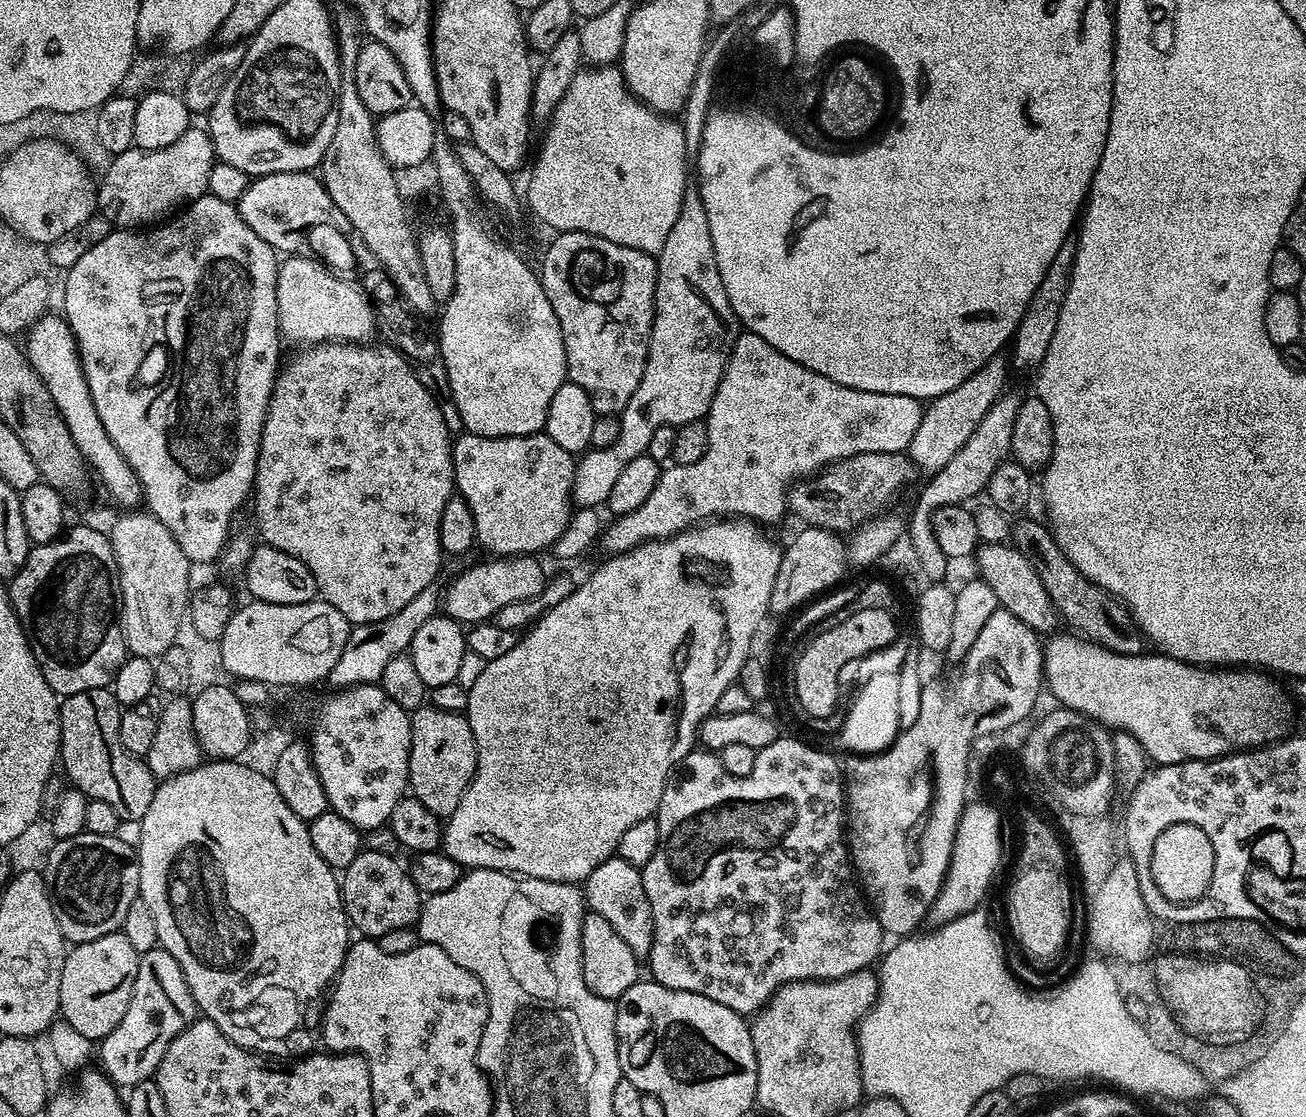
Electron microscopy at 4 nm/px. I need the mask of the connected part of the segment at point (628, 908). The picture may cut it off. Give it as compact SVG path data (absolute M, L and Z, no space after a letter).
M619 858L607 860L583 881L582 891L587 907L602 914L602 918L606 918L610 926L614 926L614 931L622 938L622 942L626 942L626 946L630 946L635 956L647 957L652 949L654 922L650 914L650 902L646 898L641 869L630 866L630 862Z

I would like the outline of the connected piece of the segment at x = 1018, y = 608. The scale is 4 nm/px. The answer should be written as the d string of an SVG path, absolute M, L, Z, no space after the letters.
M981 543L974 553L975 560L979 579L994 590L996 603L1003 611L1014 614L1014 618L1037 634L1048 634L1055 629L1052 627L1058 624L1056 607L1050 602L1050 594L1046 594L1046 586L1042 586L1042 578L1038 578L1038 570L1011 543Z

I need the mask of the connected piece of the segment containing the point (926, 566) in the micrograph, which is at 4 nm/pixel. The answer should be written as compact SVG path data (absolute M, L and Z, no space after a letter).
M1013 390L1001 393L999 399L991 404L977 429L970 434L962 449L958 450L950 462L942 470L933 473L927 480L928 484L923 488L916 500L914 510L906 522L906 538L916 550L919 569L926 574L927 581L940 582L946 577L950 562L938 546L938 540L934 537L932 516L934 510L941 503L965 503L972 496L980 493L987 487L990 476L1000 463L1003 463L1011 453L1012 438L1014 432L1014 419L1017 418L1018 407L1024 399L1020 393Z

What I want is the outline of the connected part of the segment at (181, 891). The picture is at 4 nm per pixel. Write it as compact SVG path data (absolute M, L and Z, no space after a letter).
M212 758L200 763L196 768L191 768L189 772L157 783L150 810L146 810L146 814L139 821L142 826L142 838L138 845L139 899L144 900L146 906L150 906L150 914L154 914L154 926L158 926L158 945L172 955L178 966L182 966L186 986L190 986L192 997L203 1019L214 1022L214 1026L218 1026L218 1030L222 1030L226 1038L230 1038L249 1052L271 1054L276 1058L299 1058L317 1047L317 1029L315 1032L312 1028L300 1027L303 1026L304 1020L308 1024L321 1023L322 997L329 991L330 985L339 974L344 956L350 947L350 925L348 915L344 913L344 902L340 899L340 880L334 869L322 862L318 850L314 850L306 821L298 818L298 814L294 814L294 810L286 806L282 794L278 794L278 786L274 786L267 771L259 772L248 764L240 763L244 762L239 759Z

